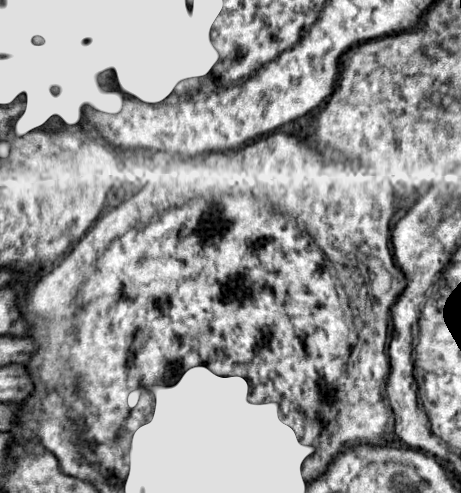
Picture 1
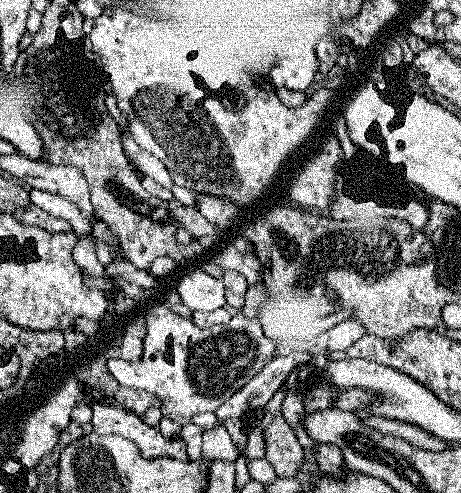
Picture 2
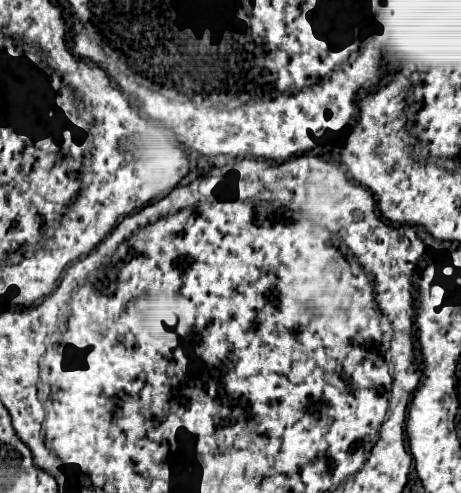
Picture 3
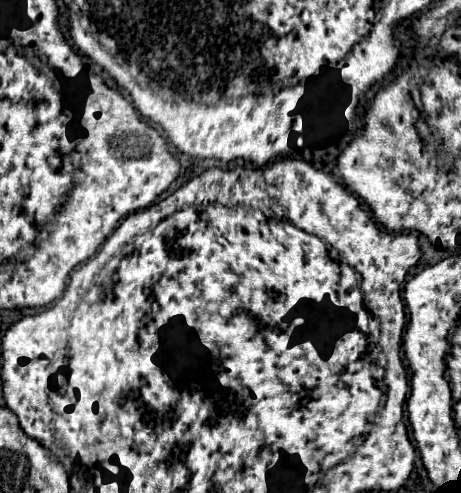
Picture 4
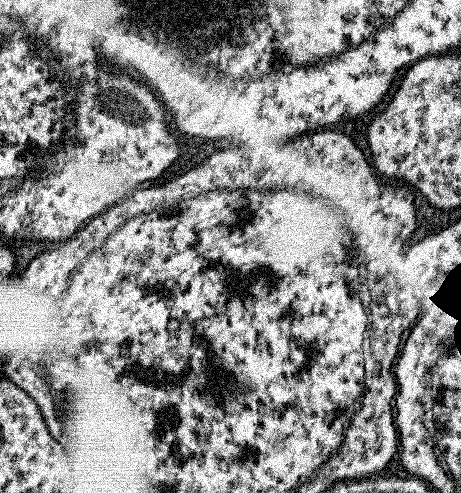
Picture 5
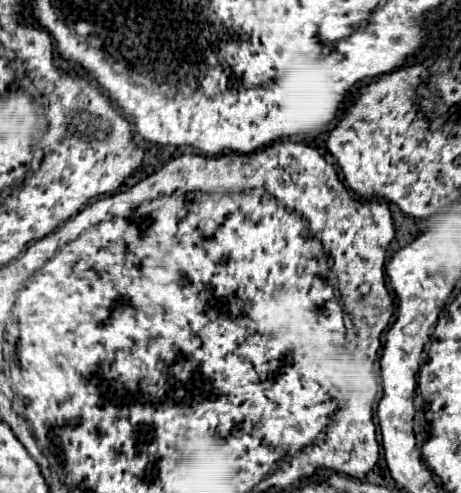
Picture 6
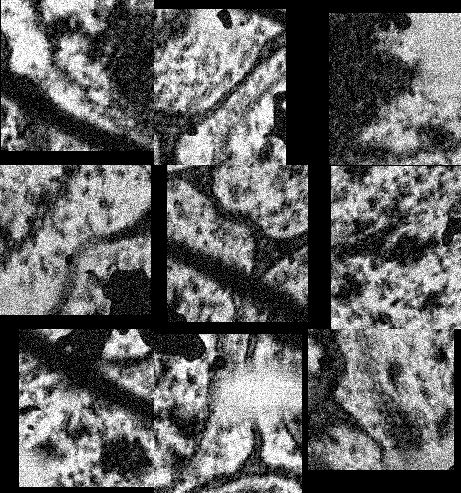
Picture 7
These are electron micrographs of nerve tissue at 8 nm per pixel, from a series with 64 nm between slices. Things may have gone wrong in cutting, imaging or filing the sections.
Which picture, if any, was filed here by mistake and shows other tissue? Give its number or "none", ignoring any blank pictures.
2

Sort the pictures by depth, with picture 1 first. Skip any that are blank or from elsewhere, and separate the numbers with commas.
1, 7, 5, 6, 4, 3

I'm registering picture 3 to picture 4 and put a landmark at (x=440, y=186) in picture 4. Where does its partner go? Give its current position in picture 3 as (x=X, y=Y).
(x=432, y=167)

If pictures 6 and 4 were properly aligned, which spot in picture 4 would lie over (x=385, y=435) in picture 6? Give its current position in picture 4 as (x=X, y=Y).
(x=416, y=434)

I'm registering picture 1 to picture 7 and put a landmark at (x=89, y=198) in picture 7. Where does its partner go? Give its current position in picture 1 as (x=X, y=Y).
(x=354, y=4)

